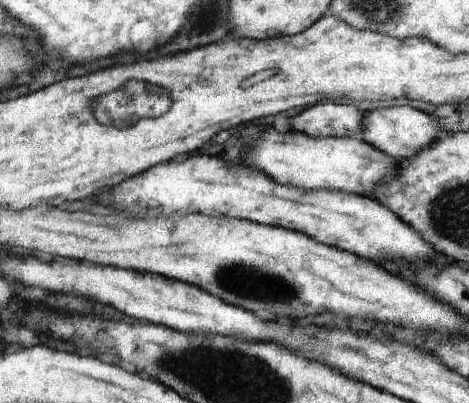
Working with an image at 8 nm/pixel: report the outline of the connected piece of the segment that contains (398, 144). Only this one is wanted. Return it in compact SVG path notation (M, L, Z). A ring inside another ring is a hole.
M380 107L371 112L364 114L365 125L361 132L362 140L377 147L384 154L388 154L394 159L405 159L415 155L418 151L425 149L427 146L435 145L438 139L447 137L446 132L442 132L436 124L436 120L424 111L413 107Z

